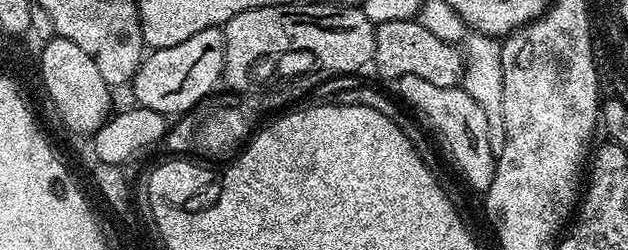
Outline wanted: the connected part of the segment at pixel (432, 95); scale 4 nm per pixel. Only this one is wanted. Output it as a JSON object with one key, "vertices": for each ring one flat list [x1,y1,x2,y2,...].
{"vertices":[[402,76,395,79,394,86,400,93,401,103,409,102,417,115,425,114,428,117,428,122,436,129,449,160,464,177,465,184,472,190,487,192,490,184,494,184,498,156,490,148,490,128,486,125,486,116,474,96,467,94,463,85,438,88,438,84,429,84,427,80,422,80,422,76]]}

